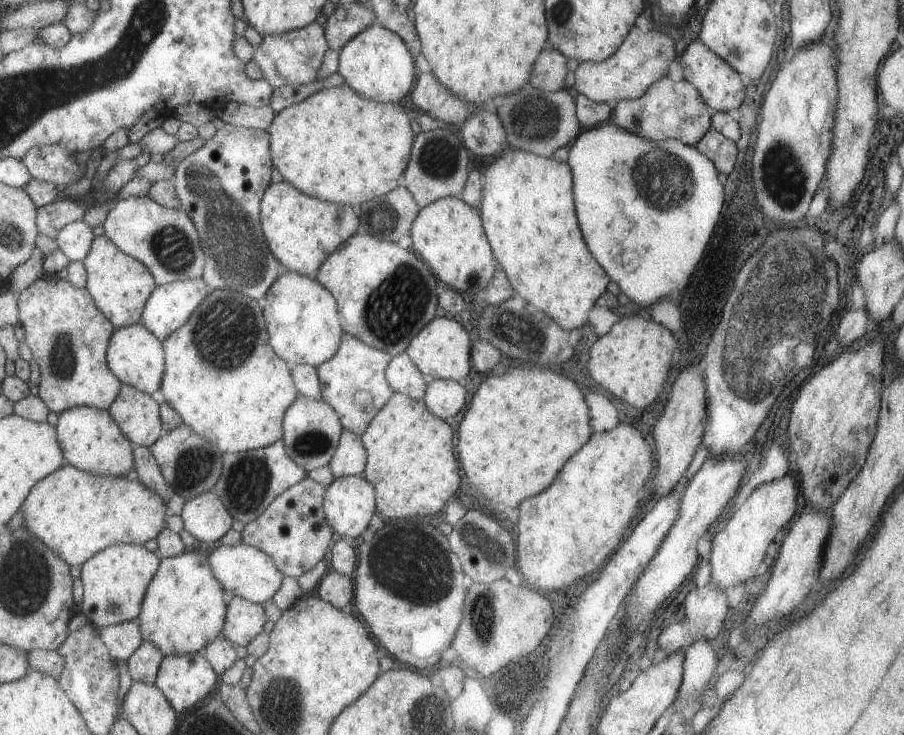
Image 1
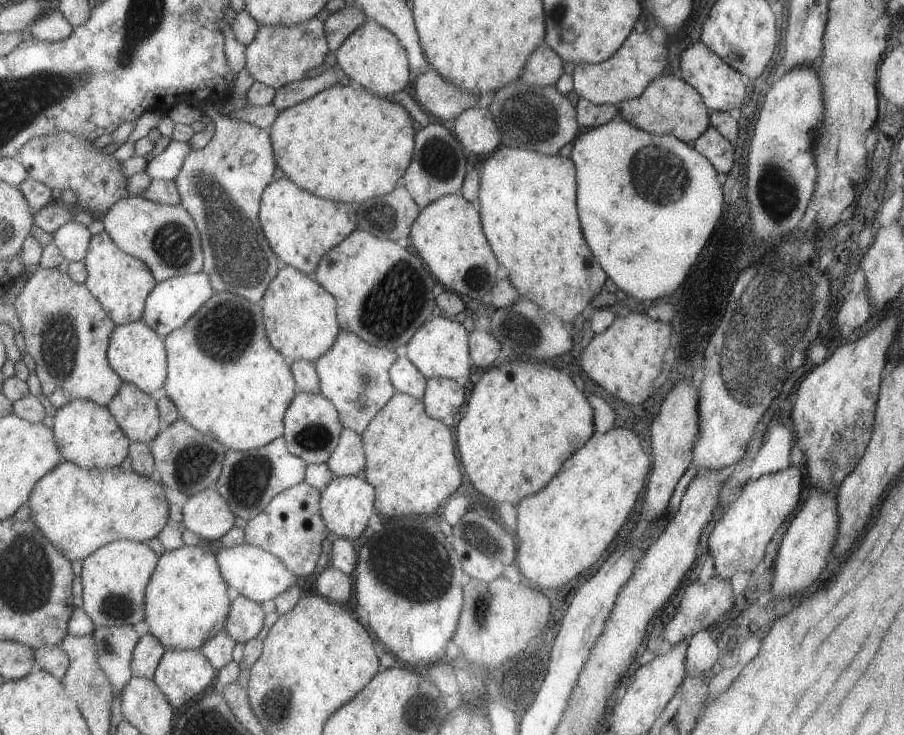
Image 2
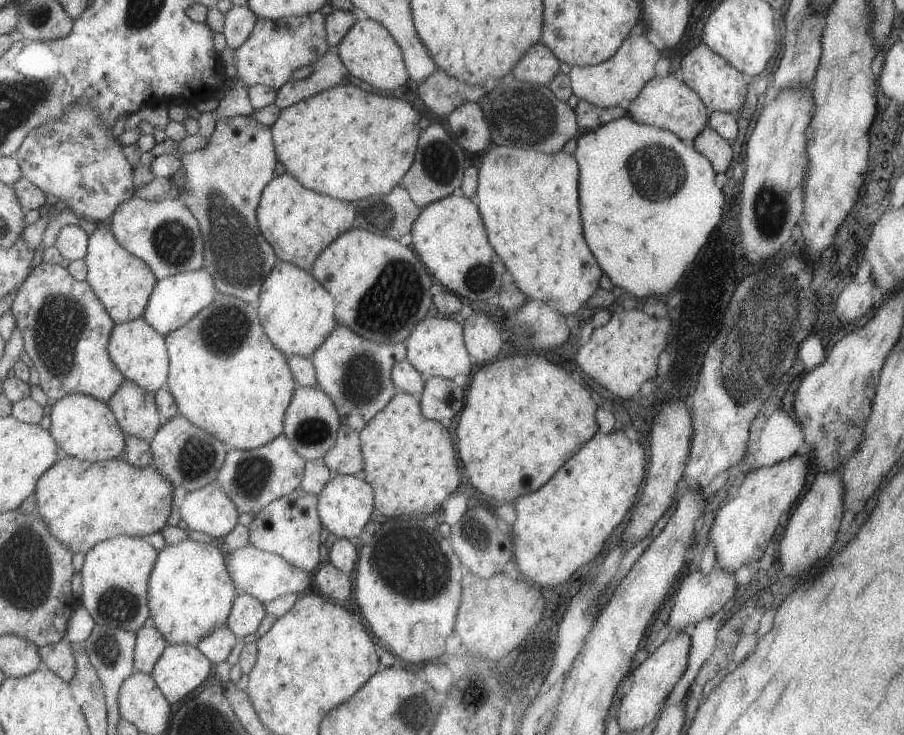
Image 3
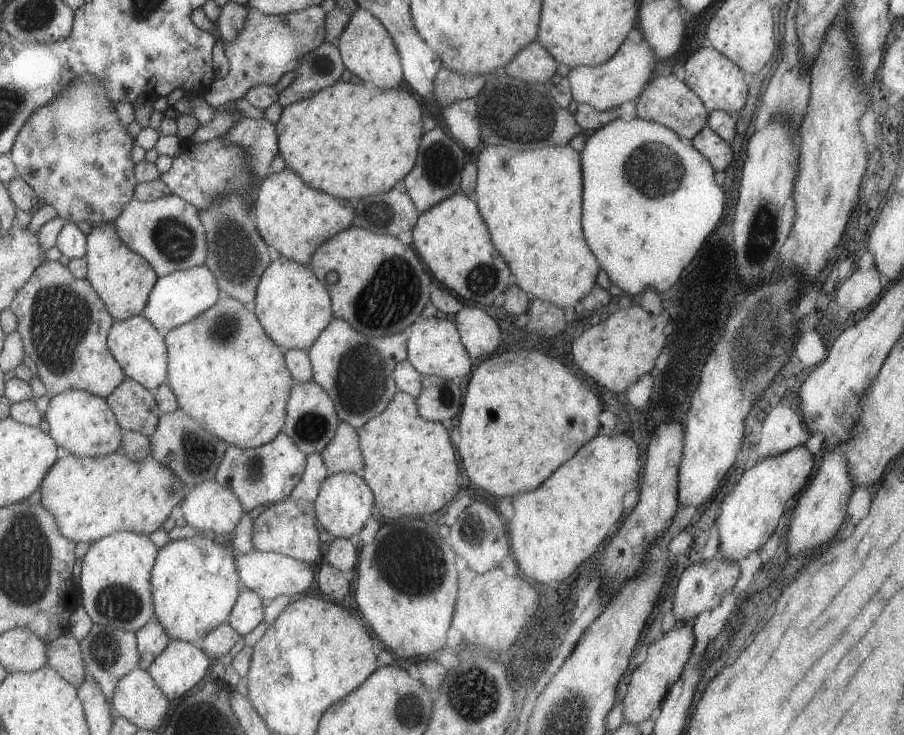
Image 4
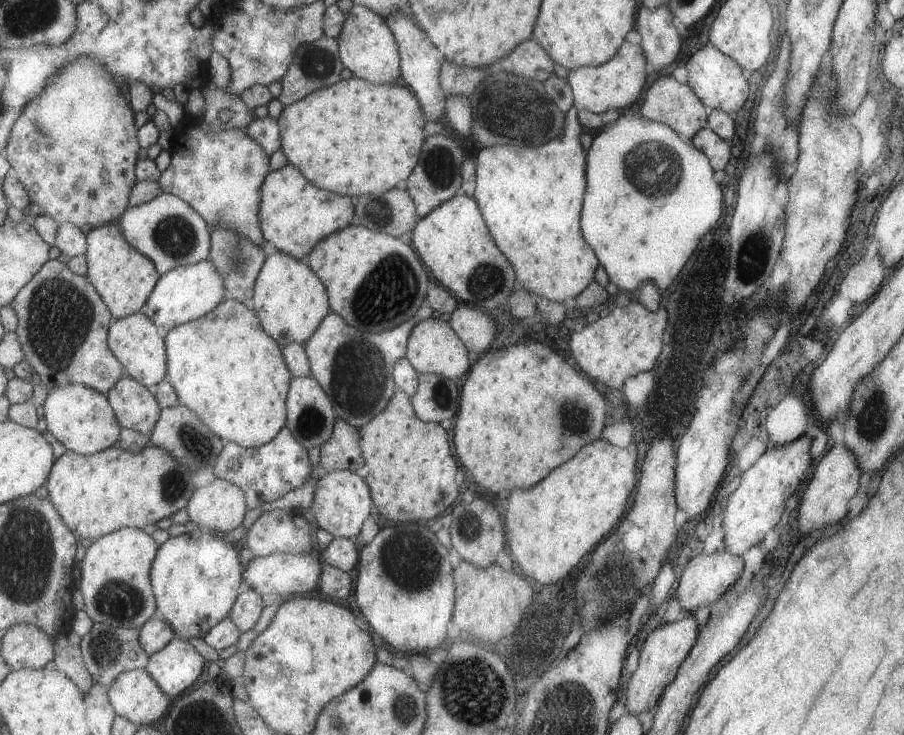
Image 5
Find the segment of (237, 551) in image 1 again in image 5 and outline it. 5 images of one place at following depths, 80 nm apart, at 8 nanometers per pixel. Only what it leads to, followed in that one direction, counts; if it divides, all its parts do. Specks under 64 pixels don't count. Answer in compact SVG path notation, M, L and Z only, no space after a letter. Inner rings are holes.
M275 553L264 557L253 557L244 569L246 587L258 590L262 595L277 594L285 596L302 596L313 592L319 584L322 573L322 559L310 555L294 555L293 553Z

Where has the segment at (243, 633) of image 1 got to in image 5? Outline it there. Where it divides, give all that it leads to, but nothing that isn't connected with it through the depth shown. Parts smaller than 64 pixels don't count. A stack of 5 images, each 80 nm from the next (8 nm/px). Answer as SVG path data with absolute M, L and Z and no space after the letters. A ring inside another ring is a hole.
M245 587L229 618L233 619L242 632L254 630L266 607L263 602L263 595L258 590Z

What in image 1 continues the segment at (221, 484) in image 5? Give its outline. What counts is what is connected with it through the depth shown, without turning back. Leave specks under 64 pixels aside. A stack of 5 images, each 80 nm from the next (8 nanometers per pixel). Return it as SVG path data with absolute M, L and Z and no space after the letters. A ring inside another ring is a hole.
M215 490L186 501L181 517L185 530L192 534L197 542L217 542L223 539L235 524L231 512Z

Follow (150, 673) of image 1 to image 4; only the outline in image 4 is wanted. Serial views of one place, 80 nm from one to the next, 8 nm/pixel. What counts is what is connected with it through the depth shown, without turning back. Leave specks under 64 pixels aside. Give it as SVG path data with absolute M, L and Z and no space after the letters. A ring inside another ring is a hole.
M153 618L136 633L138 634L138 649L141 655L139 667L148 670L171 644L172 638L156 618Z

